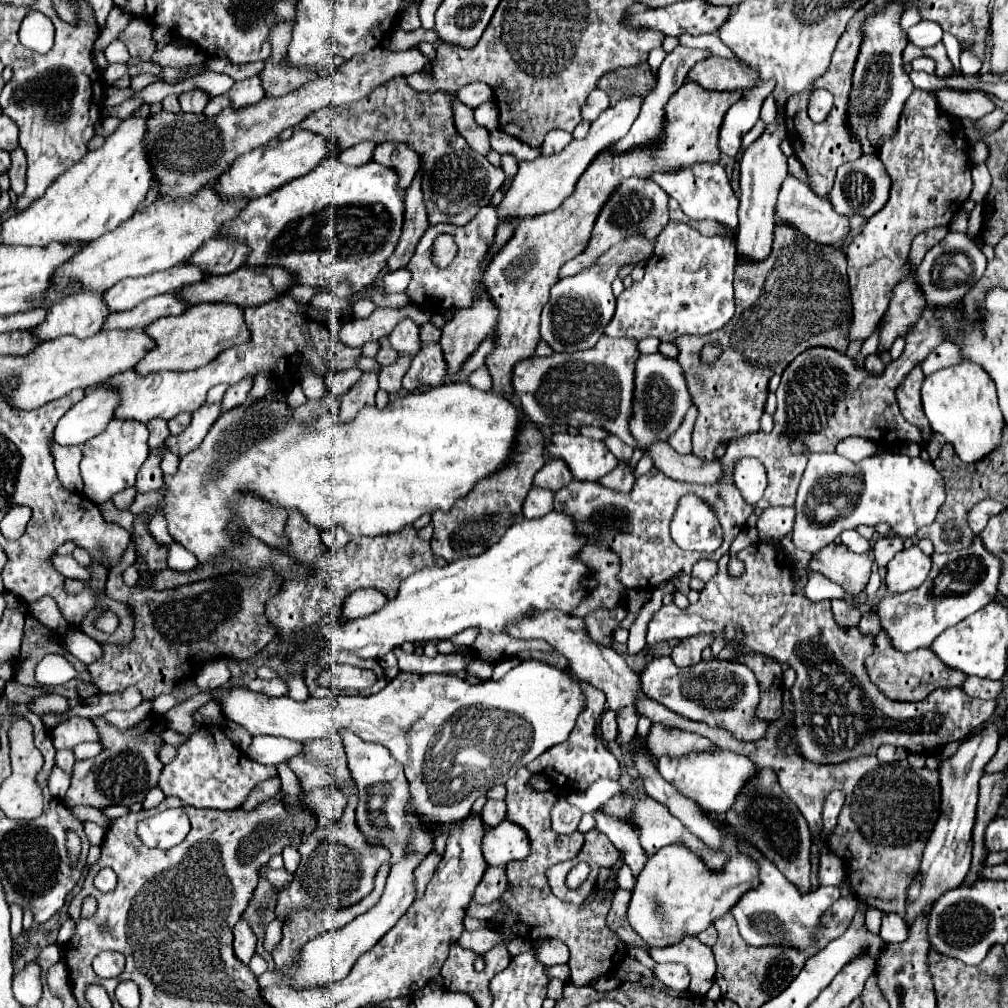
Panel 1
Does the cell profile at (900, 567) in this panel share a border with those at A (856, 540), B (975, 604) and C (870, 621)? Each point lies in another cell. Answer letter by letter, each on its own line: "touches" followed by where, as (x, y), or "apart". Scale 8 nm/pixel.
A: apart
B: touches (920, 585)
C: apart

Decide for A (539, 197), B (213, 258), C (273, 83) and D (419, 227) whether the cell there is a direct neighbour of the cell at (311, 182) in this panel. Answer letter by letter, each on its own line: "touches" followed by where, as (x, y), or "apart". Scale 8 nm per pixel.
A: apart
B: touches (237, 242)
C: apart
D: touches (400, 234)

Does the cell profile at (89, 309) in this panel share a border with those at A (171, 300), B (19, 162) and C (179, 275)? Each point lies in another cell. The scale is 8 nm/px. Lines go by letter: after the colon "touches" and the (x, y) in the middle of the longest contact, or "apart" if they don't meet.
A: touches (103, 321)
B: apart
C: touches (104, 305)

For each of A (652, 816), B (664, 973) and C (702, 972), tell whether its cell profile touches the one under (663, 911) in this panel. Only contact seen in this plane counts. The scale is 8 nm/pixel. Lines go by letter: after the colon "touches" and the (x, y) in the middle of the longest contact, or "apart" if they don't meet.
A: touches (694, 856)
B: apart
C: touches (674, 943)

